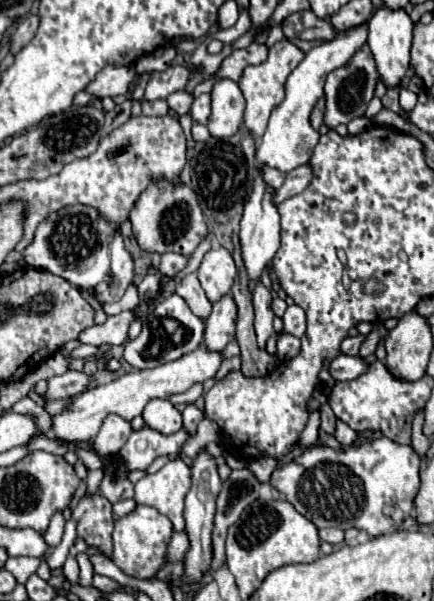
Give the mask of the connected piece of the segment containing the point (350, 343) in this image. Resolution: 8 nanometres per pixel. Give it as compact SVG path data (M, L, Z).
M362 334L356 336L356 338L350 338L350 336L348 336L348 338L342 340L342 344L340 344L340 352L342 352L342 354L348 354L348 356L356 356L358 350L360 350L362 340L364 340Z

